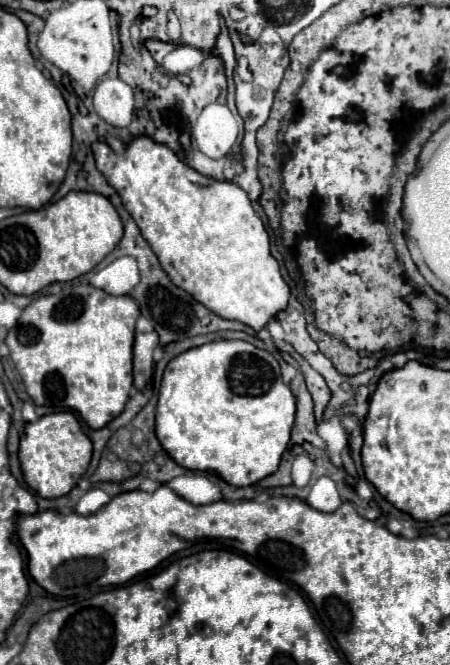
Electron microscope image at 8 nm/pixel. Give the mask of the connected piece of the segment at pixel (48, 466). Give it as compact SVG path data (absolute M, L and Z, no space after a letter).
M54 412L42 416L38 422L26 424L20 438L18 458L22 476L34 492L42 498L60 498L68 494L86 472L92 458L92 442L82 432L80 422L72 412Z

